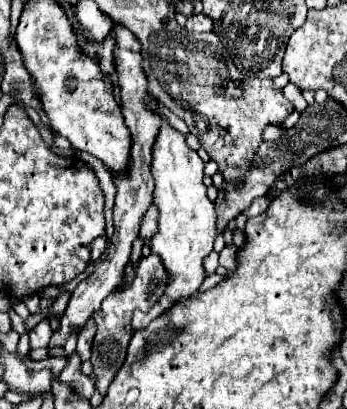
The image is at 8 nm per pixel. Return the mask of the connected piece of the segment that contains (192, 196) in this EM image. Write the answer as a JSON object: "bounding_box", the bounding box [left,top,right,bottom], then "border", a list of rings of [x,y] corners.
{"bounding_box":[132,116,216,328],"border":[[[162,116],[164,124],[160,128],[160,134],[154,142],[152,150],[152,176],[156,180],[154,188],[154,202],[160,210],[158,218],[158,232],[150,240],[150,248],[154,254],[162,258],[162,264],[168,272],[168,288],[164,290],[164,296],[148,310],[148,312],[134,312],[132,328],[146,328],[156,316],[160,316],[164,310],[168,310],[176,300],[188,298],[194,292],[198,292],[200,284],[206,278],[204,270],[204,258],[212,252],[214,238],[216,238],[216,210],[215,205],[206,196],[204,186],[204,162],[202,158],[186,144],[184,136],[170,128],[166,118]]]}

